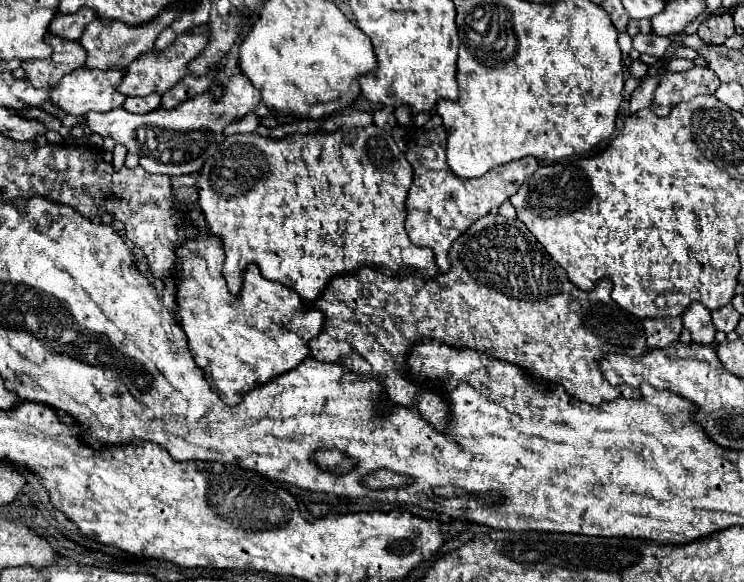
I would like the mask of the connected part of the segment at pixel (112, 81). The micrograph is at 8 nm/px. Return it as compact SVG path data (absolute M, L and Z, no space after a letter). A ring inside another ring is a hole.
M82 66L70 72L66 78L62 78L56 88L52 88L50 100L72 116L84 116L90 110L108 112L122 106L126 100L126 94L120 94L120 90L116 90L122 78L124 78L124 70L92 70L92 68Z

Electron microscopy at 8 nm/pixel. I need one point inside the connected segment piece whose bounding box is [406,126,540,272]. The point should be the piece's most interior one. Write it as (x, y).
(440, 207)

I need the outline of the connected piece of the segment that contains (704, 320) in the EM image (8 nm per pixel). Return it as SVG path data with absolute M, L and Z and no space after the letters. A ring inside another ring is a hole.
M692 302L692 306L688 306L688 310L682 314L682 322L690 330L694 342L700 342L700 344L712 344L714 342L716 328L712 324L710 310L704 304Z

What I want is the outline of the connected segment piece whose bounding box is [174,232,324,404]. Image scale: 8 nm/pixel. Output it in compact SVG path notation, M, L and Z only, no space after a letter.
M200 232L176 248L176 314L180 316L180 328L188 336L188 350L204 370L208 382L226 404L238 404L246 392L296 368L298 362L308 356L308 340L318 336L324 316L318 310L304 308L306 304L294 290L288 290L280 282L262 278L256 264L246 266L240 294L230 294L222 276L222 264L222 240L212 232Z

